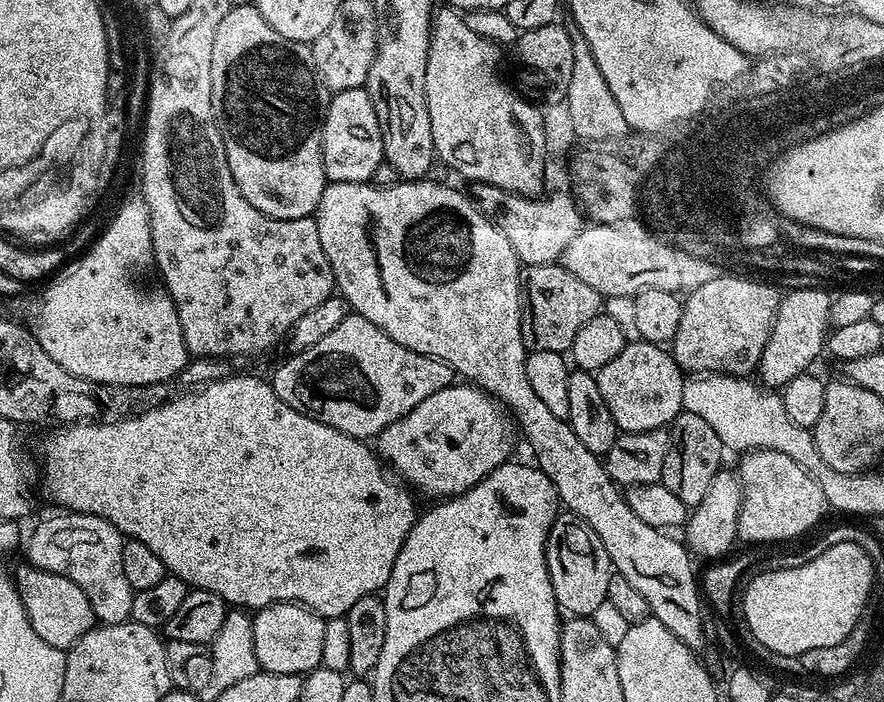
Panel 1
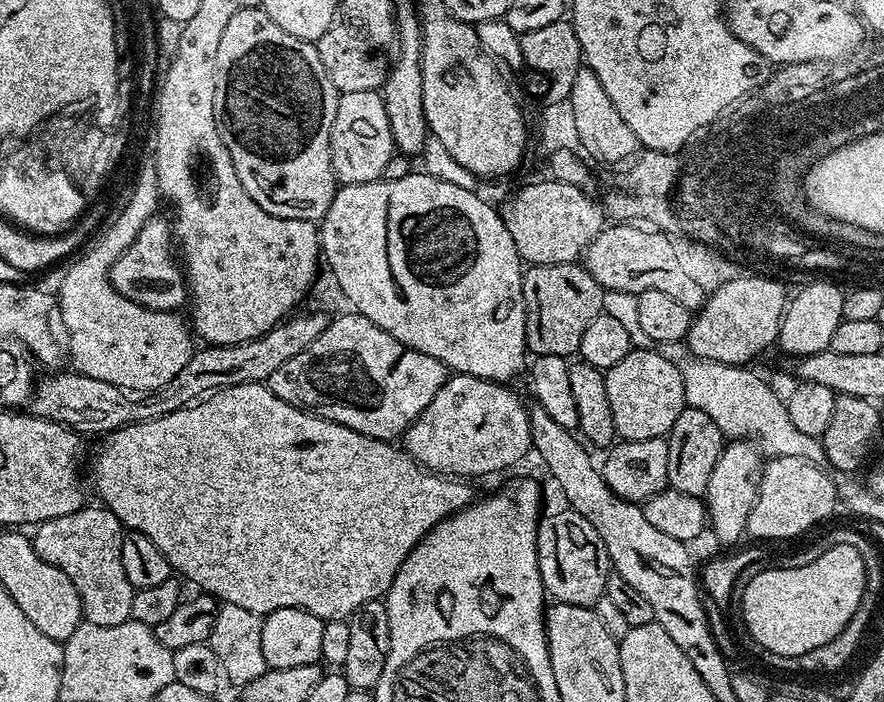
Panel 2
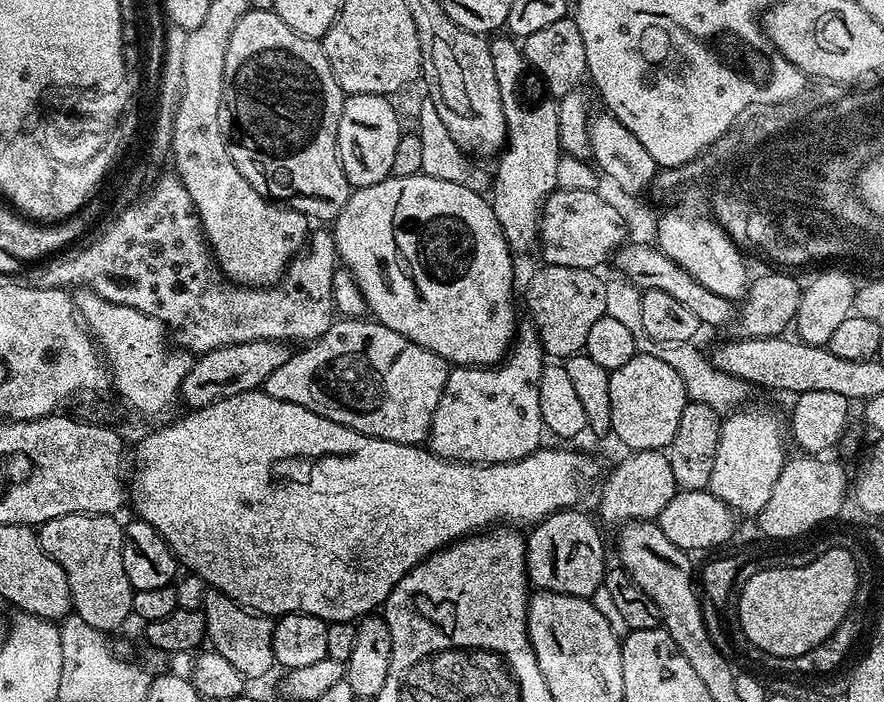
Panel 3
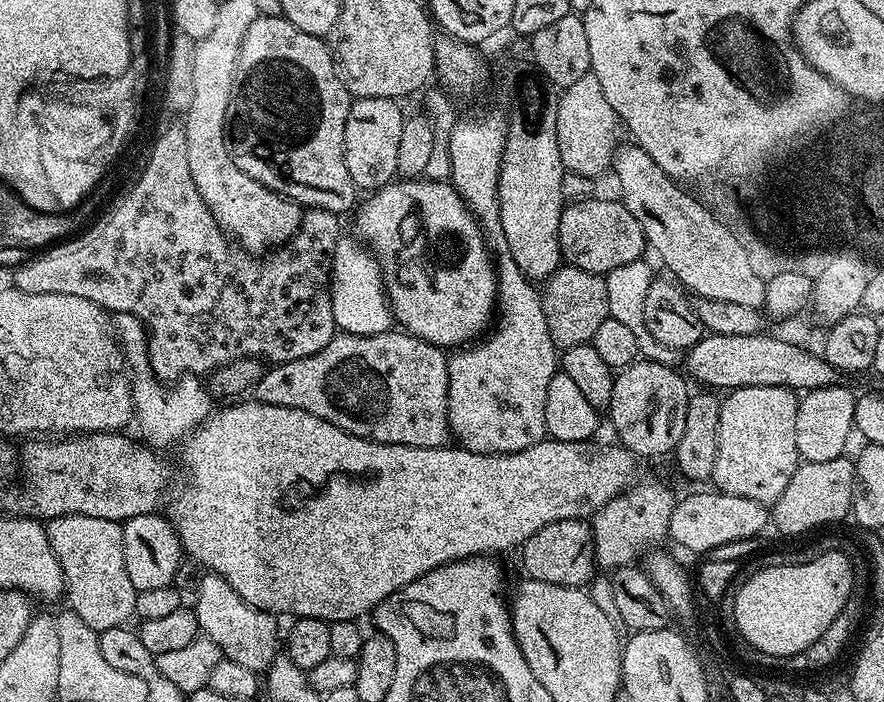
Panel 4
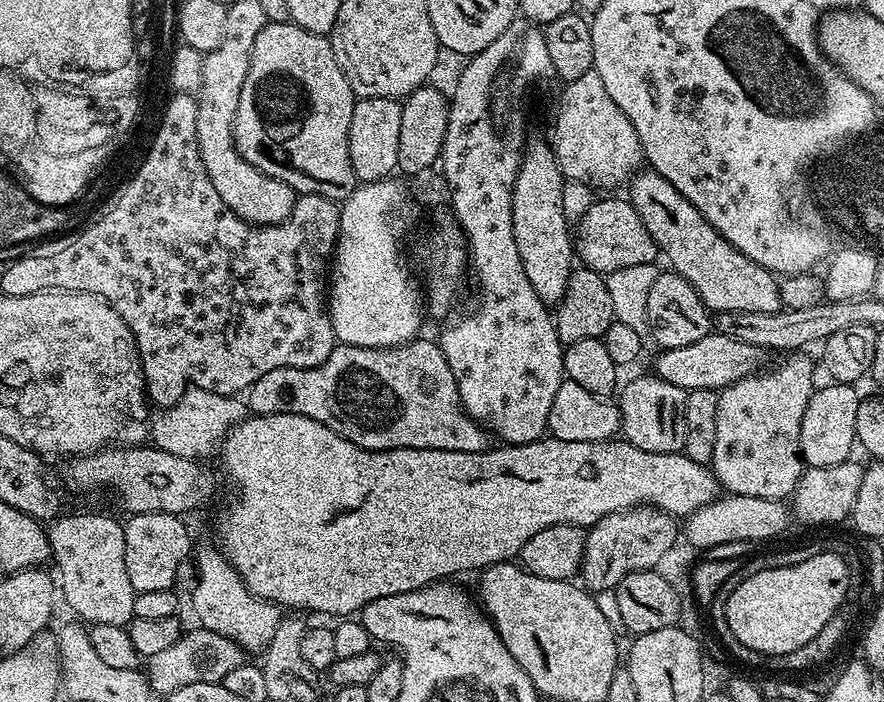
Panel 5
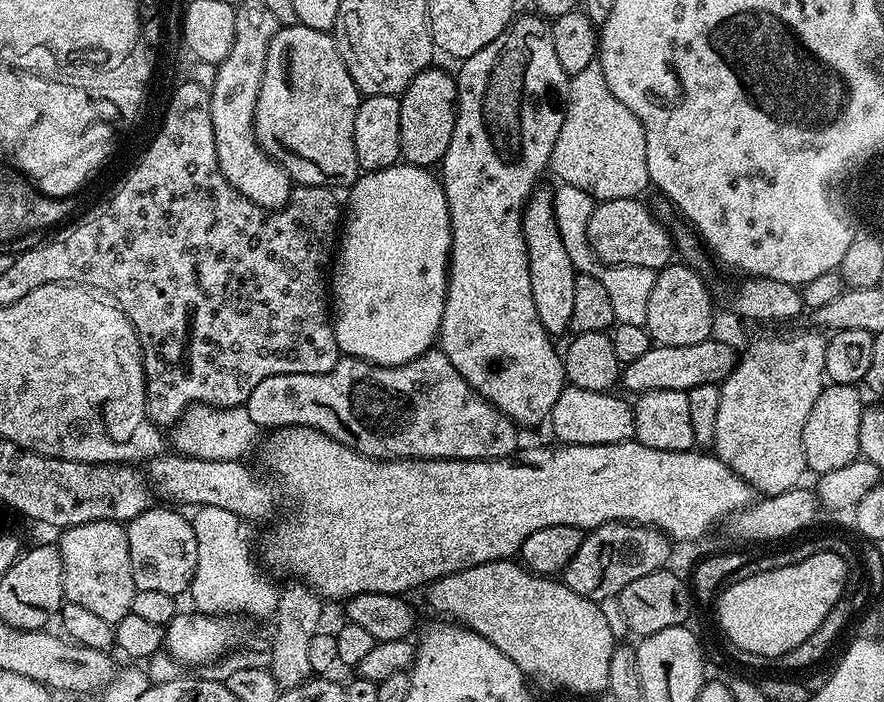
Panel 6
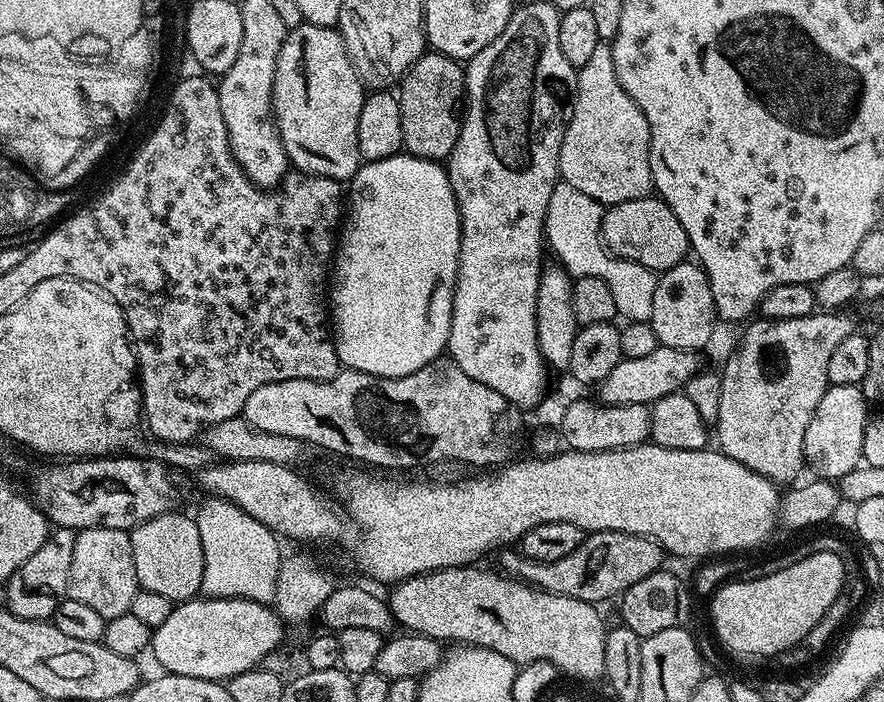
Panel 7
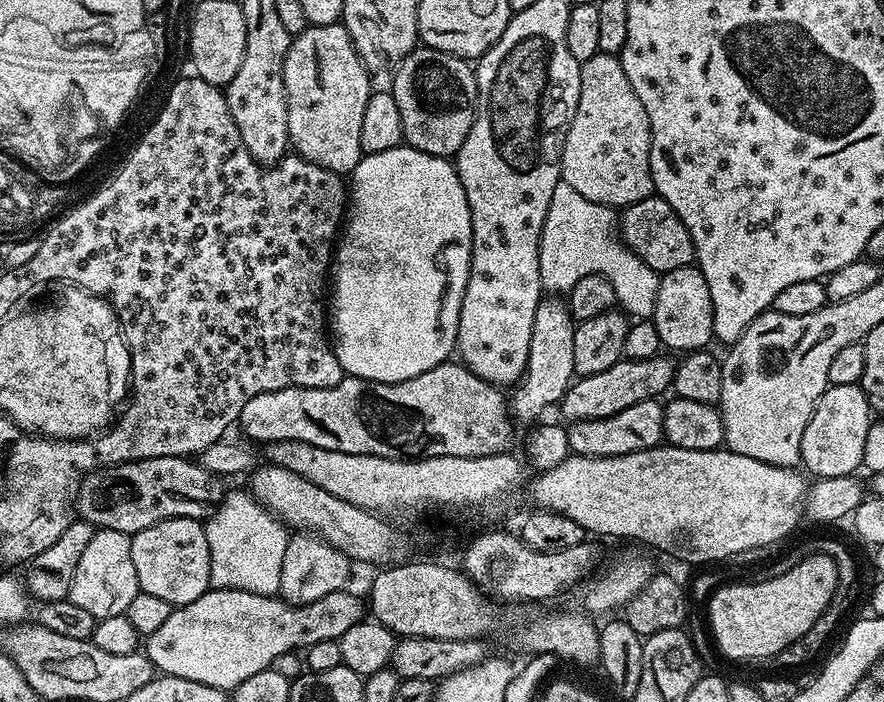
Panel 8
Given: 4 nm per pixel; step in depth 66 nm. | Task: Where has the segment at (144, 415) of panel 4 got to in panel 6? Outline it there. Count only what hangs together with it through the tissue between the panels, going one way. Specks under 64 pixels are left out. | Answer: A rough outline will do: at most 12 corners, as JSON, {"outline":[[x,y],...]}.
{"outline":[[189,406],[170,428],[179,455],[244,460],[262,429],[247,407]]}

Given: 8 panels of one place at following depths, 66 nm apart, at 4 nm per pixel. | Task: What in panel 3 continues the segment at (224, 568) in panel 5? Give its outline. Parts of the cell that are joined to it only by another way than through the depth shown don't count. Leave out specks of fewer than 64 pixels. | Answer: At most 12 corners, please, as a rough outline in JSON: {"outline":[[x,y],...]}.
{"outline":[[205,591],[207,639],[246,678],[274,668],[273,621]]}

